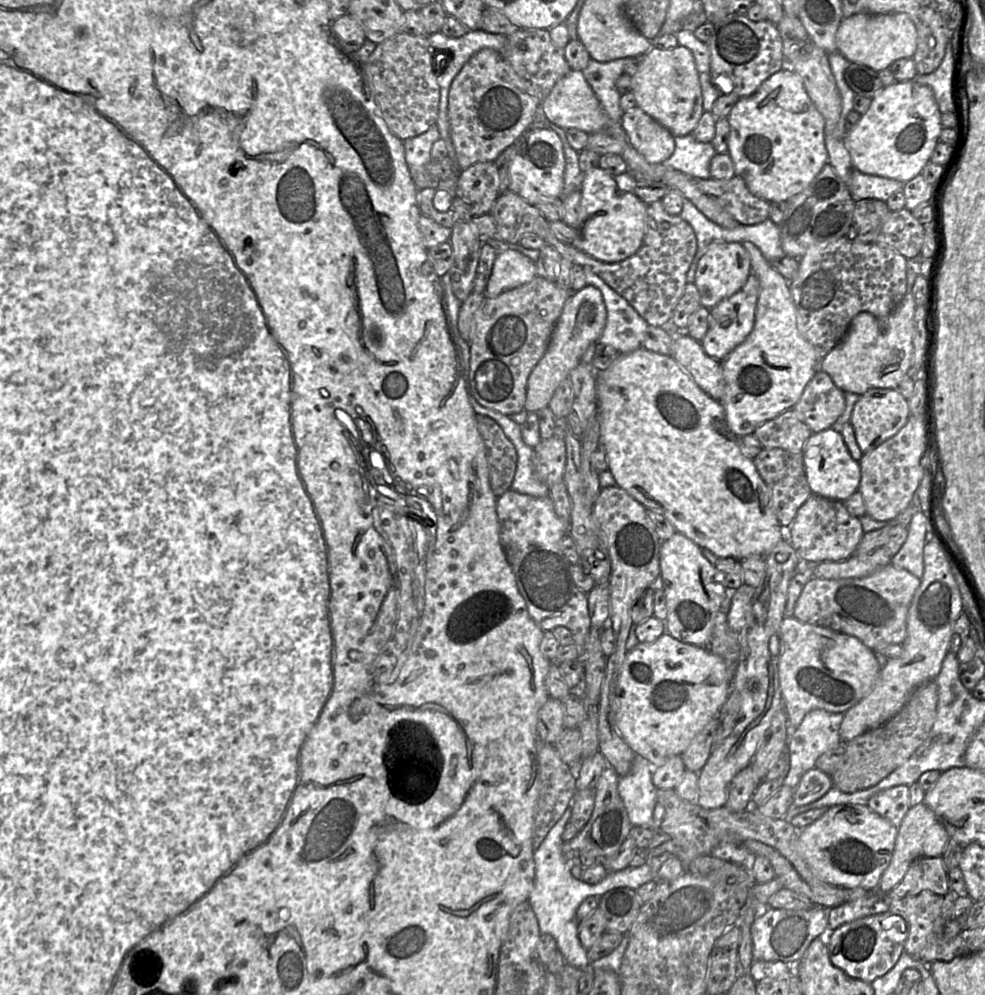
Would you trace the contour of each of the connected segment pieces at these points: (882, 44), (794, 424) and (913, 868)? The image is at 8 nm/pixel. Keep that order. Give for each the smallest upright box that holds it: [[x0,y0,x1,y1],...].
[[836,13,917,71],[754,409,812,453],[887,857,951,898]]

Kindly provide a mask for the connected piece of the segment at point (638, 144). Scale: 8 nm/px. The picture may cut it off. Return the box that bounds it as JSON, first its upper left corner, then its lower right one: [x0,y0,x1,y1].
[621,105,674,164]

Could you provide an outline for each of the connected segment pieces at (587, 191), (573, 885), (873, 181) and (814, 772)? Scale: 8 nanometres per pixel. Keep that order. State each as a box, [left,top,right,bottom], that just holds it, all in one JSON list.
[[572,167,647,263],[529,802,653,970],[849,168,904,202],[793,767,833,805]]

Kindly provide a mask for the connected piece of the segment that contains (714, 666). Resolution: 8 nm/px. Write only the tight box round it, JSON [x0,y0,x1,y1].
[616,633,731,766]

